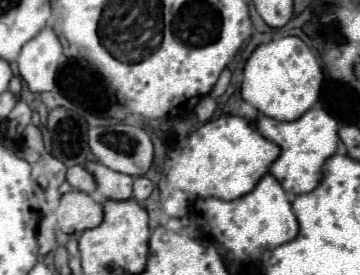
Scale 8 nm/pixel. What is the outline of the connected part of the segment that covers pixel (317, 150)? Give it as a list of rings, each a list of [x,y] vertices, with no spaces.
[[[315,106],[293,122],[279,122],[279,120],[273,120],[273,118],[267,118],[261,114],[257,114],[251,122],[267,140],[275,142],[281,148],[281,154],[271,164],[269,172],[279,180],[279,184],[285,188],[285,192],[293,194],[293,196],[311,192],[321,180],[321,168],[323,168],[325,160],[337,152],[339,136],[337,136],[335,118],[329,116],[323,108]]]

